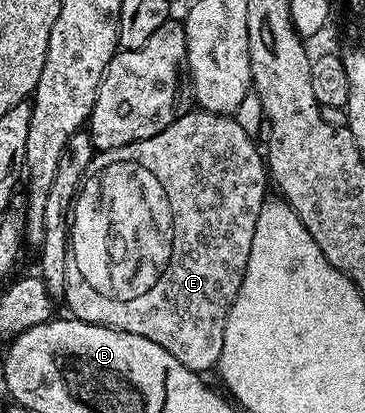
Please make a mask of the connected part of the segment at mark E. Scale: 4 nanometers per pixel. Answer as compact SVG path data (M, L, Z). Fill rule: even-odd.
M201 109L193 110L187 115L179 114L172 121L172 125L156 133L156 137L148 137L144 141L136 141L120 149L98 151L95 154L93 170L83 182L72 208L70 256L64 303L70 306L69 314L75 319L148 337L150 341L156 341L160 349L168 349L168 353L172 353L172 357L176 357L176 361L180 361L188 369L206 373L209 367L210 370L217 368L218 358L224 349L226 318L232 309L232 301L236 301L236 293L240 293L240 285L244 281L248 253L252 253L252 233L256 233L256 217L260 217L262 204L268 198L266 192L268 164L260 147L258 151L257 145L254 144L255 136L240 129L237 118L230 115L214 115Z

